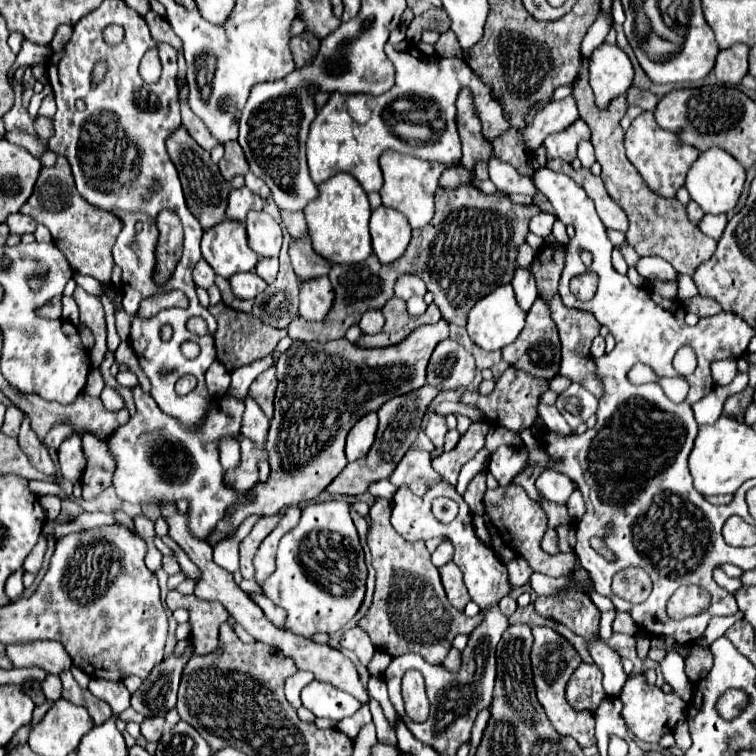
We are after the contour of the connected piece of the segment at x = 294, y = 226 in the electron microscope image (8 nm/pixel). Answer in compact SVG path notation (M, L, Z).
M281 211L281 219L289 231L289 235L293 239L301 239L305 233L307 233L307 225L305 225L305 217L303 213L287 213L287 211Z

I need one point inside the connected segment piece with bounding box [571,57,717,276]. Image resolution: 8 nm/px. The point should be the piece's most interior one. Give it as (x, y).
(660, 227)

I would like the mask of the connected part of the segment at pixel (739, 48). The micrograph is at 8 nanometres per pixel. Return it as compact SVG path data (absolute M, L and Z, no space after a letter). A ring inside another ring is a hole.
M737 43L737 45L731 45L729 49L719 51L717 63L713 69L717 79L723 81L725 85L741 83L741 79L747 73L747 55L749 55L749 47L743 43Z

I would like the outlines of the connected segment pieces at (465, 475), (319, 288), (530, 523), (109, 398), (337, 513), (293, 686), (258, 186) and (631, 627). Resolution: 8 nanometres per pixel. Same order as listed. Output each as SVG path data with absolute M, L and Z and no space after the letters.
M483 447L473 459L469 460L461 469L456 487L460 495L466 491L467 485L471 479L480 471L483 471L487 465L490 457L488 450Z
M319 277L299 283L301 303L299 315L307 321L321 321L333 307L333 285L329 277Z
M509 485L509 487L497 487L493 491L489 489L485 493L485 511L491 523L497 527L503 543L507 543L507 547L517 551L517 555L525 557L533 567L533 571L545 573L549 577L563 577L575 569L575 555L547 555L541 549L541 539L543 533L547 531L547 515L537 503L529 499L523 487L519 489L517 485Z
M105 387L105 389L103 389L101 401L103 401L103 405L105 405L107 409L111 409L111 411L119 411L119 409L125 407L123 397L121 397L113 387Z
M347 501L313 503L303 507L299 525L279 541L277 569L263 583L263 595L287 611L287 631L301 637L311 637L315 633L335 633L343 629L343 625L361 607L365 595L365 579L367 579L367 567L363 559L363 549L359 545L357 529L349 513L349 503Z
M297 671L293 677L289 677L289 679L285 681L285 695L287 695L287 701L289 701L295 709L301 707L299 693L301 693L301 689L303 689L309 681L313 681L313 673L309 673L309 671Z
M251 171L245 175L245 185L247 185L247 187L253 191L253 193L261 195L263 199L267 199L267 197L269 197L269 187L267 187L267 183L265 183L263 179L255 177Z
M617 613L615 621L613 621L613 631L615 631L615 633L629 633L629 635L635 635L637 627L635 627L635 623L633 623L633 619L631 619L629 613Z

